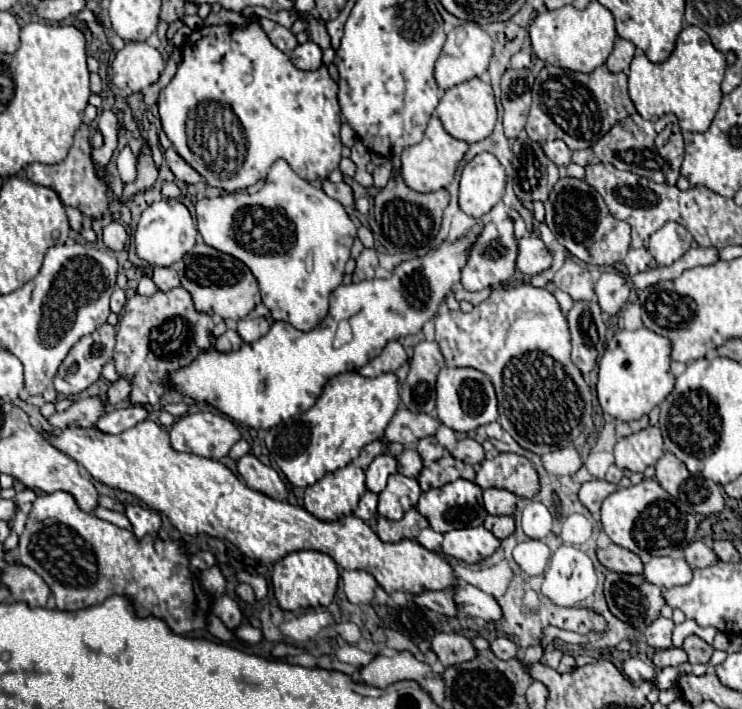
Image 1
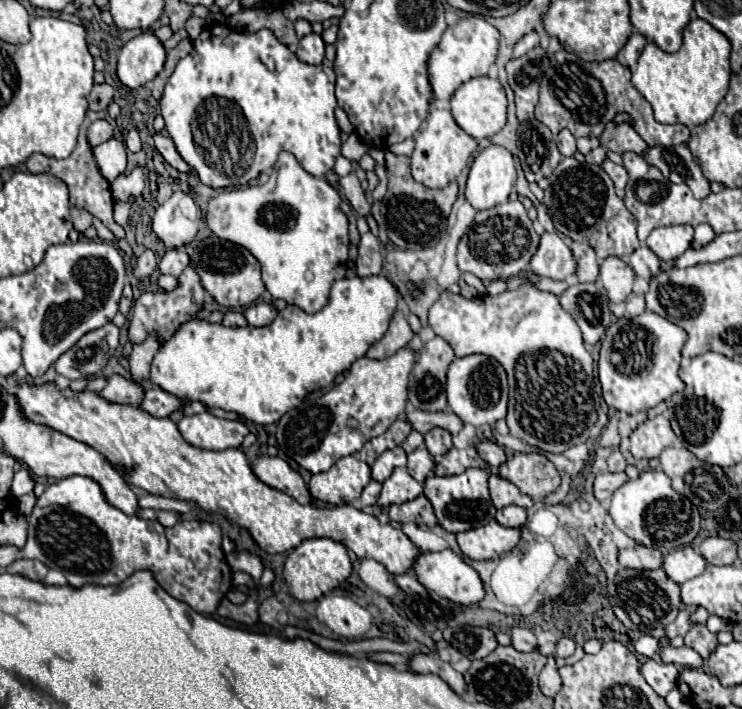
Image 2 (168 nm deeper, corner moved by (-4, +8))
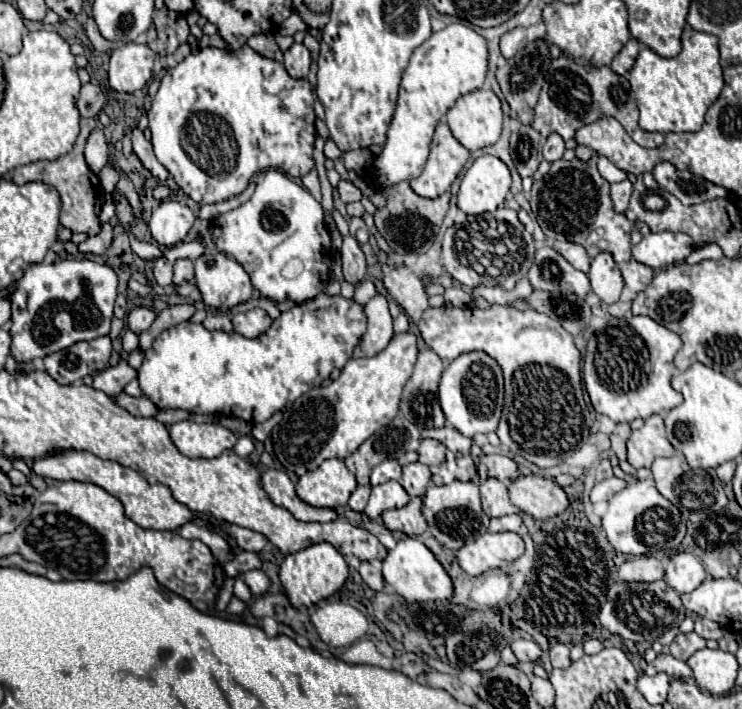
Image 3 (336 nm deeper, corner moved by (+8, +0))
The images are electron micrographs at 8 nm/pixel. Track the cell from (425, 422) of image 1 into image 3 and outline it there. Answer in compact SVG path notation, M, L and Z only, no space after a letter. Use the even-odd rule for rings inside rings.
M450 424L436 428L436 430L422 430L422 438L436 438L440 440L448 450L452 452L462 452L462 454L470 454L470 446L472 440L462 436L456 428L452 428Z

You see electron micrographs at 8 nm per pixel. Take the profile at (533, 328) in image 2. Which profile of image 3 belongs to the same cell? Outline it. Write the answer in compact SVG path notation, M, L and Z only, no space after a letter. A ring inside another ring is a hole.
M444 304L440 308L428 308L418 322L418 330L424 342L444 362L452 362L454 358L466 352L486 352L500 364L504 372L504 394L506 394L502 418L506 418L510 438L518 444L520 454L528 462L540 468L558 466L560 462L564 462L564 454L568 450L572 450L580 440L588 438L584 408L580 404L582 396L580 352L574 346L572 336L560 326L560 322L532 308L518 310L514 306L492 304L490 308L480 310L480 308L456 308L452 304Z

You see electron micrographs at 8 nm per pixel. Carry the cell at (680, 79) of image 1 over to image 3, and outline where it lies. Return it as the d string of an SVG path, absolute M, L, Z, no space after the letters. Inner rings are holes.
M690 26L682 32L682 52L674 58L662 58L650 48L642 48L628 78L632 92L636 96L636 104L640 110L640 128L648 132L696 132L704 124L706 110L716 102L724 80L722 80L722 66L720 66L720 52L718 52L718 38L706 32L696 32Z

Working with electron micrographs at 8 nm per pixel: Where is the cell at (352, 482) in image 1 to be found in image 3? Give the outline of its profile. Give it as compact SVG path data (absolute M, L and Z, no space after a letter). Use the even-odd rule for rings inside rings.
M324 460L316 470L300 476L296 494L310 506L338 508L346 506L350 494L356 490L356 478L342 460Z

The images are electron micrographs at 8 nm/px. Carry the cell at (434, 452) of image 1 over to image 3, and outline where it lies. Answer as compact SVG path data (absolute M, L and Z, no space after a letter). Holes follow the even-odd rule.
M426 438L426 440L420 442L418 462L424 464L424 466L436 466L436 464L440 464L444 460L444 452L446 452L446 446L442 442Z

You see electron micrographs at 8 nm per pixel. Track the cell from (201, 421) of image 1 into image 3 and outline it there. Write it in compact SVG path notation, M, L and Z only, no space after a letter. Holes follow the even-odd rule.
M176 422L170 428L174 446L188 458L216 458L236 444L236 436L220 424Z

